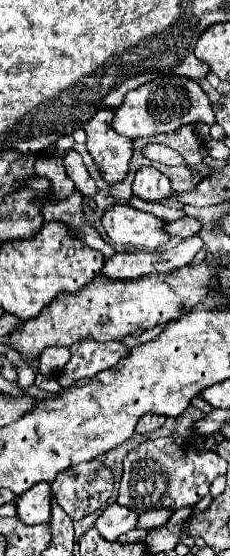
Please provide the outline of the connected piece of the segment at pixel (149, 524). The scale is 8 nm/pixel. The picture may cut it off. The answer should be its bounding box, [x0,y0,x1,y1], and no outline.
[136,511,170,531]

